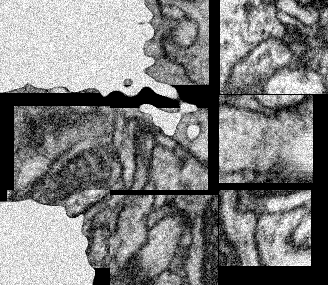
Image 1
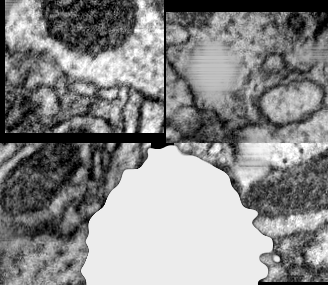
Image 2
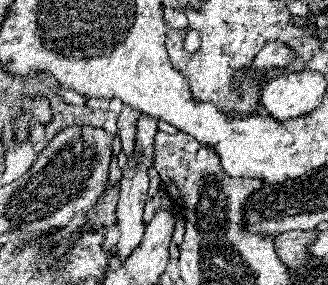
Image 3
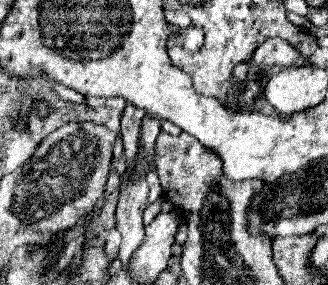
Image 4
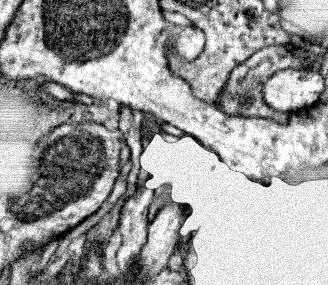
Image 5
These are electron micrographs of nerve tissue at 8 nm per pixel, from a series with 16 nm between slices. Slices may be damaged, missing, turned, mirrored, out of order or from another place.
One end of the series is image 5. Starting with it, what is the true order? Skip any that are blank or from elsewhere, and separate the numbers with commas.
5, 1, 4, 3, 2

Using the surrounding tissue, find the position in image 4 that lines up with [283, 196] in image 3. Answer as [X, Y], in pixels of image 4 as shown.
[280, 194]

